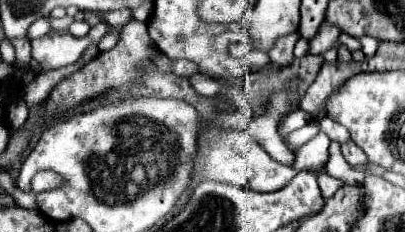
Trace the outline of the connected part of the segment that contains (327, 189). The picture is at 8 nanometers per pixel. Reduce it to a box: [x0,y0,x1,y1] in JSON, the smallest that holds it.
[318,174,342,198]

